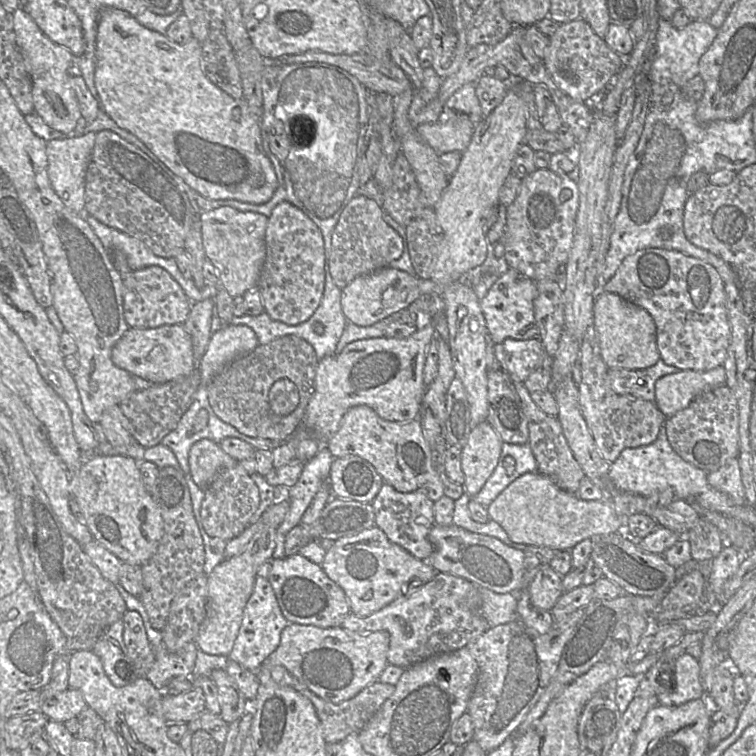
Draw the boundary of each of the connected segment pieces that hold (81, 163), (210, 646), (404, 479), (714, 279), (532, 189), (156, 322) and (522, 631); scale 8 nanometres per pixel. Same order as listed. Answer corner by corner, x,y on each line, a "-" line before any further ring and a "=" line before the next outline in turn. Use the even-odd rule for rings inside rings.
96,133
55,139
46,143
48,177
51,186
64,205
74,213
85,213
85,176
96,140
=
266,526
252,537
241,554
224,559
207,576
206,616
196,637
196,645
203,652
224,656
231,652
242,623
245,605
253,591
257,570
264,562
273,559
275,537
276,528
=
358,405
344,414
338,431
327,440
325,446
334,458
353,455
368,461
384,483
399,492
424,489
433,502
444,495
443,482
434,466
429,444
418,419
409,422
387,421
369,406
=
647,248
627,256
601,291
615,293
645,309
653,318
660,360
680,371
708,371
722,366
730,344
724,282
710,264
678,251
=
537,169
534,173
522,179
515,201
507,208
505,231
500,241
504,245
504,263
510,269
527,276
537,282
555,279
558,268
568,260
574,239
574,228
579,208
579,188
570,177
563,172
553,172
550,169
-
564,189
572,192
572,197
562,201
560,194
=
148,266
132,270
123,276
122,283
124,318
129,327
156,328
162,325
182,325
186,321
192,302
165,269
159,266
=
580,607
562,619
554,619
552,627
545,634
516,619
490,627
465,646
478,665
477,682
467,706
474,727
472,739
486,753
511,736
537,703
556,673
563,649
584,609

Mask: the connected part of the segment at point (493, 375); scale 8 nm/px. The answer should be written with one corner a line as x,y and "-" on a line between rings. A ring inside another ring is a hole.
502,369
488,370
487,421
503,443
522,445
529,443
527,419
513,381

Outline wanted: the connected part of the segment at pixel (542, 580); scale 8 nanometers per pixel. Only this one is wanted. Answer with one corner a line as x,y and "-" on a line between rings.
541,566
528,586
531,606
551,611
564,593
562,577
550,566

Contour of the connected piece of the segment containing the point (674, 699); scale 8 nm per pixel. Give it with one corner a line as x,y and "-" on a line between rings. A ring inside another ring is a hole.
687,652
682,653
676,660
675,675
671,678
666,674
666,679
660,686
658,704
679,706
705,696
700,679
699,660
-
670,686
671,689
668,689

